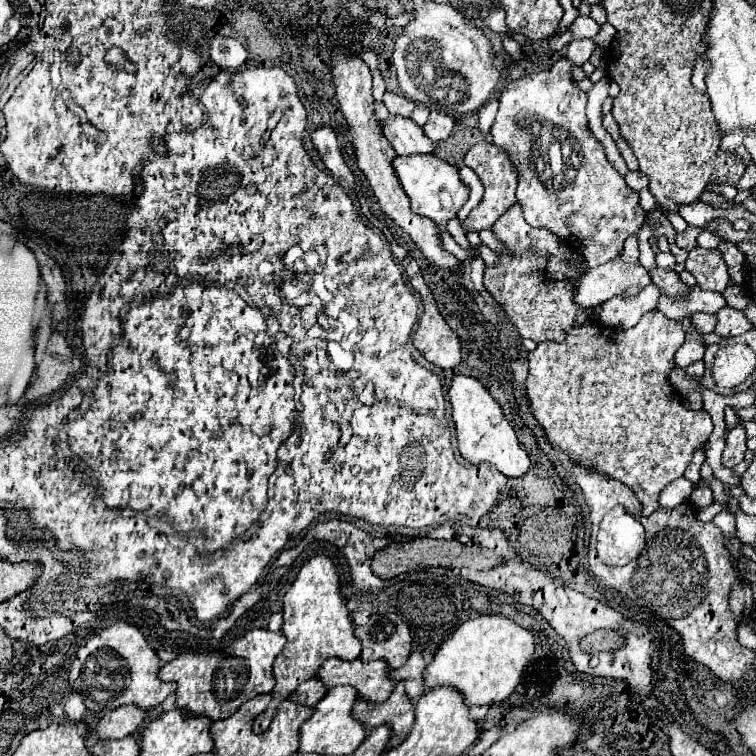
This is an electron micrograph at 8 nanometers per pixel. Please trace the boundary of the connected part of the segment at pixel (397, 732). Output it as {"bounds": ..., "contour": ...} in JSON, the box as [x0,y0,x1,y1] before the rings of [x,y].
{"bounds":[351,682,415,752],"contour":[[[401,682],[393,688],[391,696],[383,702],[383,704],[375,704],[371,706],[365,700],[357,700],[351,708],[351,716],[357,722],[363,722],[365,730],[373,730],[381,724],[389,724],[391,726],[391,738],[385,746],[385,752],[399,746],[409,730],[413,728],[413,718],[415,718],[415,706],[409,698],[405,698],[405,686],[401,686]]]}

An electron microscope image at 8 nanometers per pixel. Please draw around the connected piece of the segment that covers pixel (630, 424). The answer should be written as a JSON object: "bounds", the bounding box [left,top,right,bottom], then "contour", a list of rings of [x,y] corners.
{"bounds":[527,310,713,516],"contour":[[[651,310],[647,314],[643,314],[643,318],[639,320],[637,326],[629,328],[629,330],[619,330],[619,328],[609,328],[609,326],[599,326],[599,324],[587,324],[581,328],[569,328],[565,334],[563,342],[543,342],[539,344],[533,352],[529,352],[529,374],[527,374],[527,396],[531,402],[531,410],[535,420],[543,426],[547,438],[551,444],[559,446],[559,450],[563,450],[573,462],[581,462],[581,466],[589,466],[591,470],[603,472],[619,482],[623,482],[629,490],[633,490],[633,494],[639,498],[641,502],[641,514],[649,516],[655,508],[659,508],[657,498],[661,494],[661,490],[671,484],[673,480],[681,478],[685,468],[689,466],[689,458],[693,456],[693,452],[707,442],[707,438],[713,432],[713,422],[711,416],[707,412],[693,412],[687,410],[681,404],[681,396],[669,386],[669,372],[673,370],[673,356],[675,352],[681,348],[681,344],[685,342],[685,330],[679,322],[673,322],[669,318],[665,318],[659,310]]]}

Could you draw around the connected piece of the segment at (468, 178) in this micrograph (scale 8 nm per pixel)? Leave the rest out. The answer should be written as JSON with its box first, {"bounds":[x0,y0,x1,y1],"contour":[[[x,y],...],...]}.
{"bounds":[457,166,483,225],"contour":[[[467,166],[459,168],[459,180],[469,188],[469,200],[463,204],[463,208],[457,212],[457,216],[461,218],[461,225],[465,221],[465,218],[469,215],[469,212],[481,202],[481,196],[483,196],[483,186],[481,186],[481,180],[477,178],[477,174],[473,174],[473,170],[469,170]]]}

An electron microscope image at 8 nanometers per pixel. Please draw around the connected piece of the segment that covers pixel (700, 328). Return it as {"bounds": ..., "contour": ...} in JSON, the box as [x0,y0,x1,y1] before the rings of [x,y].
{"bounds":[691,314,715,334],"contour":[[[695,314],[691,318],[691,326],[693,330],[697,330],[699,334],[711,334],[713,332],[713,326],[715,326],[715,318],[709,314]]]}

